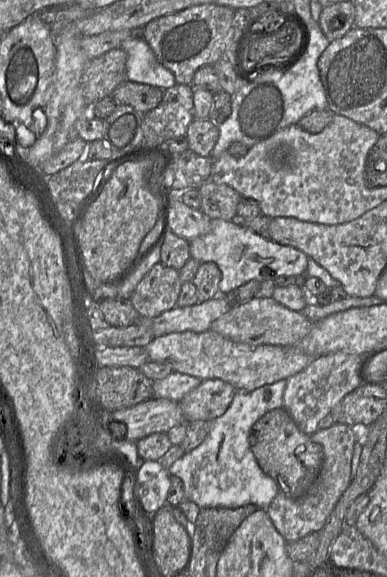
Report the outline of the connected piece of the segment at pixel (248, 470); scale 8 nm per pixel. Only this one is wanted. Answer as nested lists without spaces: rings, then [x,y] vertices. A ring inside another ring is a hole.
[[[280,380],[252,391],[237,390],[225,413],[213,420],[212,427],[204,441],[171,465],[168,471],[170,475],[177,476],[182,480],[185,499],[193,501],[200,508],[237,508],[247,504],[254,504],[259,509],[269,507],[279,490],[275,481],[262,471],[251,451],[249,433],[252,426],[267,412],[283,408],[283,394],[286,383],[287,380]]]

